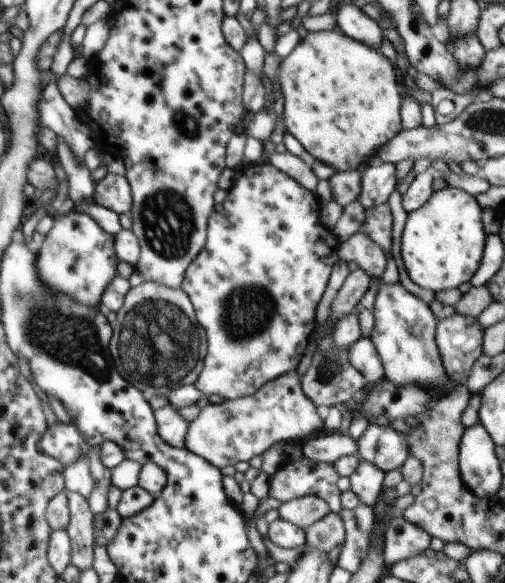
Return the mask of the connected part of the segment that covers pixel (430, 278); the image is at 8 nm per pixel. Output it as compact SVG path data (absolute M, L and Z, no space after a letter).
M448 187L433 192L421 208L408 213L400 249L410 280L434 293L458 289L461 284L471 281L483 258L487 238L482 212L476 197Z

